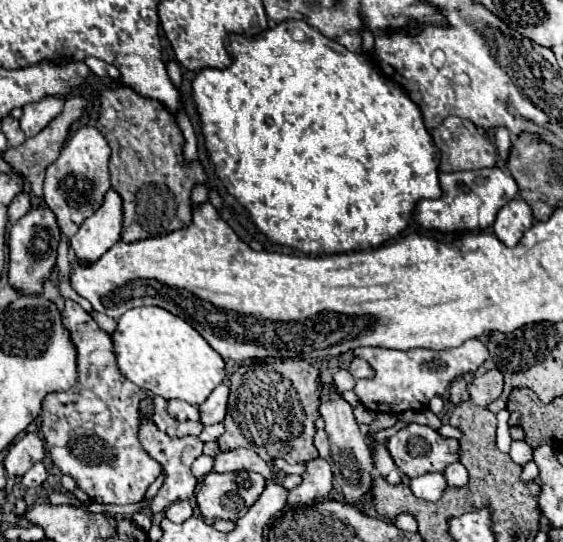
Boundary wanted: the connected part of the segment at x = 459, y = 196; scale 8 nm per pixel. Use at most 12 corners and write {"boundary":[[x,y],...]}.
{"boundary":[[501,167],[439,173],[415,219],[443,233],[487,229],[517,197]]}

